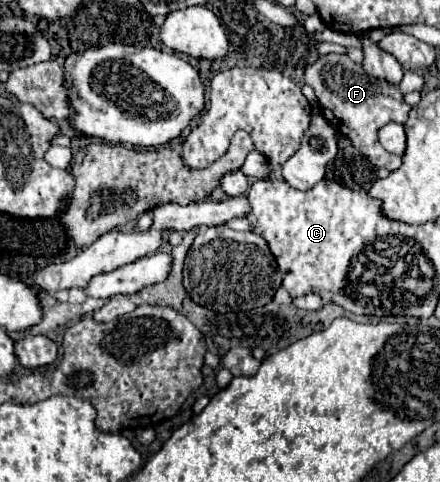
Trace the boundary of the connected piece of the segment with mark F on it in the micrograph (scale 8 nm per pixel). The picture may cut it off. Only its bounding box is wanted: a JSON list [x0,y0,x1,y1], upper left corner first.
[305,55,409,171]

